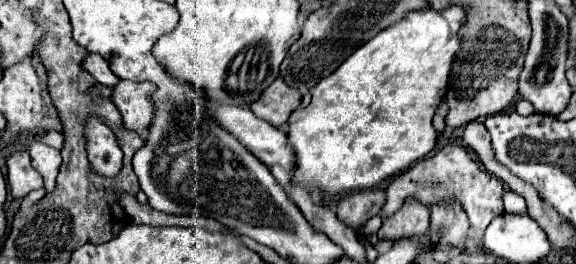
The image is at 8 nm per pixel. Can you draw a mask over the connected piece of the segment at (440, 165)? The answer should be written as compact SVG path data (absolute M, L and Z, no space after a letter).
M448 144L440 152L436 152L432 158L424 158L424 160L416 162L410 170L402 172L400 176L396 176L390 182L390 186L386 188L386 204L384 204L382 212L384 212L384 216L394 214L408 196L422 200L426 206L432 206L434 202L438 202L438 198L440 200L456 198L462 202L462 206L468 214L470 226L474 230L474 240L478 244L478 240L482 240L482 232L486 230L490 220L504 212L502 194L504 194L504 184L496 176L492 176L488 170L480 168L480 164L476 164L462 146Z

